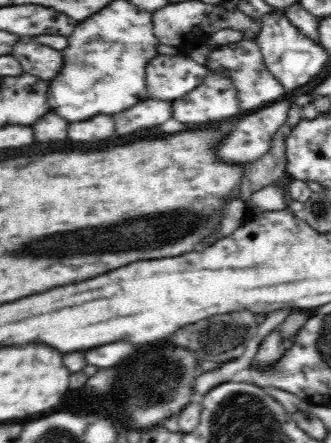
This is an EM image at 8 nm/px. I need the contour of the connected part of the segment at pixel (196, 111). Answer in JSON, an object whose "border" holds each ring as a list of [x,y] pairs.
{"border":[[[208,71],[204,78],[203,84],[171,102],[175,120],[185,124],[203,124],[225,120],[241,112],[231,77]]]}

